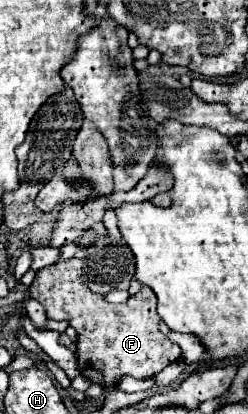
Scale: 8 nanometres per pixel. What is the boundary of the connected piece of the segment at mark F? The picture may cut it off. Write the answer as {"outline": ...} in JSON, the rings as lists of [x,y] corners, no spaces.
{"outline":[[[71,257],[67,261],[43,267],[43,269],[37,271],[37,277],[35,277],[33,285],[29,287],[29,293],[31,293],[33,299],[37,299],[45,307],[49,319],[67,321],[71,327],[75,327],[75,331],[77,331],[77,365],[79,365],[79,371],[81,371],[83,377],[87,377],[87,379],[103,385],[103,389],[107,389],[107,387],[115,385],[123,375],[133,375],[133,377],[143,377],[143,379],[153,377],[153,373],[163,371],[167,365],[181,357],[182,350],[179,345],[169,341],[159,331],[159,321],[161,319],[155,311],[157,297],[149,287],[141,287],[141,291],[131,295],[125,303],[113,305],[103,295],[93,293],[87,287],[87,283],[77,283],[75,273],[85,273],[85,259]]]}

